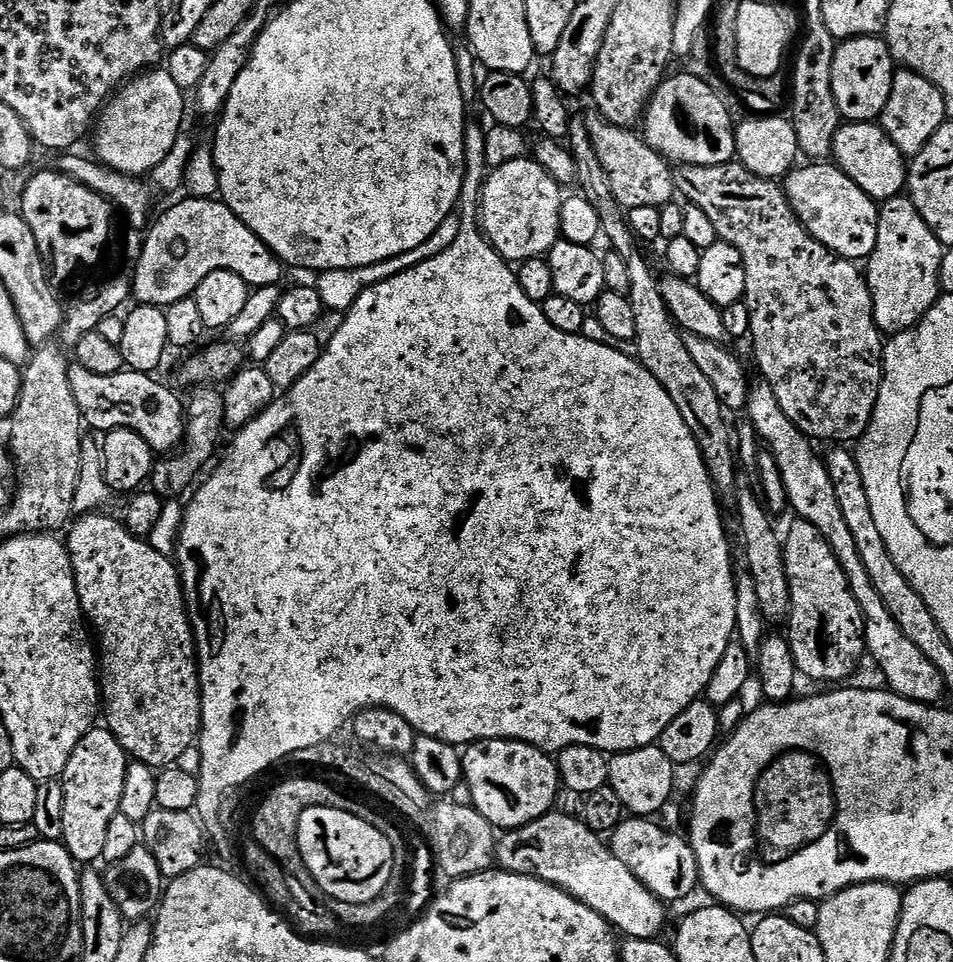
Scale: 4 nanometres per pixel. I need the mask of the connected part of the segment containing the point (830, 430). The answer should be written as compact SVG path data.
M739 162L719 164L718 166L681 164L678 168L678 192L680 196L685 196L683 199L689 205L706 210L706 215L710 217L710 222L714 222L714 230L721 241L730 243L741 251L746 272L743 299L746 303L748 302L748 308L752 311L752 317L749 318L748 324L752 327L752 348L756 351L756 364L760 367L759 375L770 386L770 390L774 390L774 398L778 398L778 406L782 406L786 418L790 418L790 422L794 422L794 426L798 426L798 430L802 430L808 437L815 438L817 441L819 441L818 439L836 440L832 442L859 441L864 431L870 426L878 402L880 383L884 377L884 345L886 343L880 327L876 325L874 302L870 294L868 277L862 271L861 265L857 261L847 260L834 254L822 242L814 239L803 222L796 216L783 187L777 181L756 176Z

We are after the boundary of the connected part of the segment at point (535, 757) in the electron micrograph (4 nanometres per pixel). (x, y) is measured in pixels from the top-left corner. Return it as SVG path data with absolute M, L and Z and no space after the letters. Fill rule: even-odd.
M478 740L463 749L463 783L467 786L472 807L497 830L521 828L538 818L548 815L557 807L556 795L562 792L560 770L547 751L521 740Z

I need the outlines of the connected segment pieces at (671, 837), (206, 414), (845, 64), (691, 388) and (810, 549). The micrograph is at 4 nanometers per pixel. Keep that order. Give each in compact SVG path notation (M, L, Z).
M624 818L610 833L610 847L626 870L660 900L684 900L700 884L698 858L691 843L676 832L663 828L652 818Z
M204 386L193 392L196 393L193 394L192 401L189 399L186 404L186 446L157 459L150 477L151 489L165 498L183 497L183 492L187 493L197 483L196 475L208 463L213 463L212 456L216 452L222 428L224 429L226 424L224 397L217 387Z
M875 36L845 40L834 54L832 85L841 117L848 122L875 121L886 106L892 89L894 61L887 43Z
M624 250L620 252L620 257L626 262L627 274L630 277L627 297L634 309L634 318L637 319L637 359L644 368L650 370L654 378L658 378L674 399L674 404L678 406L679 413L686 421L686 426L690 427L690 432L698 442L704 465L717 495L725 507L733 507L737 503L738 458L732 428L730 424L728 426L724 416L726 410L710 378L699 369L697 362L686 349L683 333L672 319L672 313L662 298L659 277L655 276L645 256L634 250Z
M799 518L793 519L793 521L793 524L788 528L788 536L786 534L783 537L785 571L788 574L789 596L791 598L791 611L788 612L786 616L786 623L788 622L788 629L786 629L788 645L792 647L796 670L801 677L809 676L812 680L840 680L836 682L844 682L847 681L844 680L847 676L855 674L856 667L860 664L860 659L865 659L866 656L866 645L864 643L864 615L858 606L858 602L854 598L854 594L850 590L850 582L846 578L846 574L842 570L842 566L838 562L838 558L830 546L830 542L826 542L826 538L822 538L822 534L818 530L818 526L810 526L810 522L806 522Z

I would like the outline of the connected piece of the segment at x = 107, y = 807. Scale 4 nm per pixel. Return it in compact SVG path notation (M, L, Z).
M93 726L78 742L62 777L64 785L64 817L62 841L72 859L81 865L100 860L106 850L106 832L110 830L110 818L120 812L122 788L126 786L126 770L130 757L118 738L107 726Z

